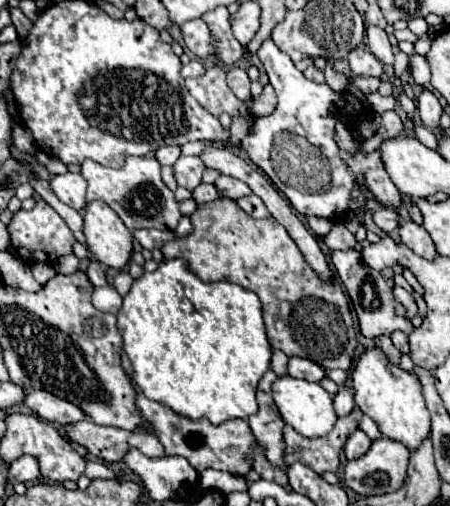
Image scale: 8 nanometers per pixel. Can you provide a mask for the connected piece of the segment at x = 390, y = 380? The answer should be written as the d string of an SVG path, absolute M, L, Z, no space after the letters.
M374 345L360 355L352 371L352 379L356 389L356 405L364 415L374 419L382 435L404 443L410 451L418 449L420 443L430 435L430 413L426 409L426 401L422 399L422 383L414 379L414 373L392 365L386 353Z

